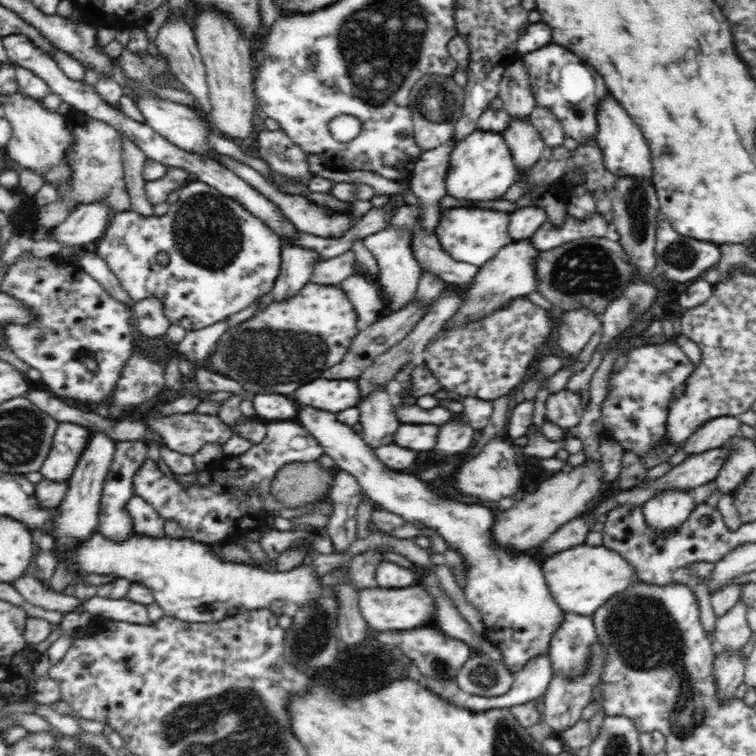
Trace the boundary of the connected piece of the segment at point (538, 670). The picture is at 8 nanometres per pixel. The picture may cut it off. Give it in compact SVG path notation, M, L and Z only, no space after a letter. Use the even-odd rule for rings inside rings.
M540 654L526 662L526 666L513 674L512 689L496 697L470 695L464 707L472 712L486 712L490 708L510 708L543 699L548 691L553 670L549 654Z

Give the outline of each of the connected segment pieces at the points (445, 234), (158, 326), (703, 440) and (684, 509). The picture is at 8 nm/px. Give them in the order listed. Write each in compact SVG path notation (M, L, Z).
M479 207L446 208L440 219L440 224L434 230L434 235L438 237L442 250L452 256L454 260L481 267L493 259L502 247L513 242L508 234L508 224L508 213L483 210Z
M153 296L136 302L132 307L134 327L146 340L163 338L167 333L169 320L163 311L163 304Z
M718 416L708 420L683 442L683 450L692 455L720 448L732 437L741 436L741 424L736 416Z
M666 488L666 492L650 496L642 507L645 521L657 534L676 532L694 508L693 494L679 488Z

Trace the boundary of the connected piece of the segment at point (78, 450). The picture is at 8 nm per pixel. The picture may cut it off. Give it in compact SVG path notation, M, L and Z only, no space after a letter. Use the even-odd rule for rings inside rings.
M72 422L58 423L50 452L39 470L43 478L54 482L69 481L88 440L90 431L86 427Z

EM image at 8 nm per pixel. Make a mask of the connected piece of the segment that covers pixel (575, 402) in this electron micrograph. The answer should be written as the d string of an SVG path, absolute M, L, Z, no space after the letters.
M566 388L551 393L545 405L545 419L551 420L563 430L572 429L576 426L584 412L580 395Z

